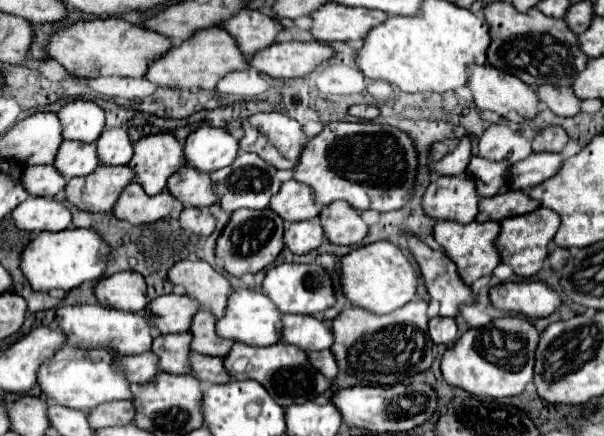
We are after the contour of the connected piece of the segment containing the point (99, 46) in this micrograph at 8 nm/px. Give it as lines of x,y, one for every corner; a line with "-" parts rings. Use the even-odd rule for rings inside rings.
96,18
86,22
76,22
60,32
56,32
46,46
50,58
58,60
68,72
80,78
98,78
98,76
130,76
142,78
148,72
148,66
164,56
172,48
172,40
146,30
140,24
130,24
124,18

